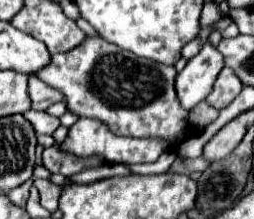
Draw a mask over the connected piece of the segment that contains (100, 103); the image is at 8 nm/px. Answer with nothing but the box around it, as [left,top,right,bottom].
[34,36,188,140]

